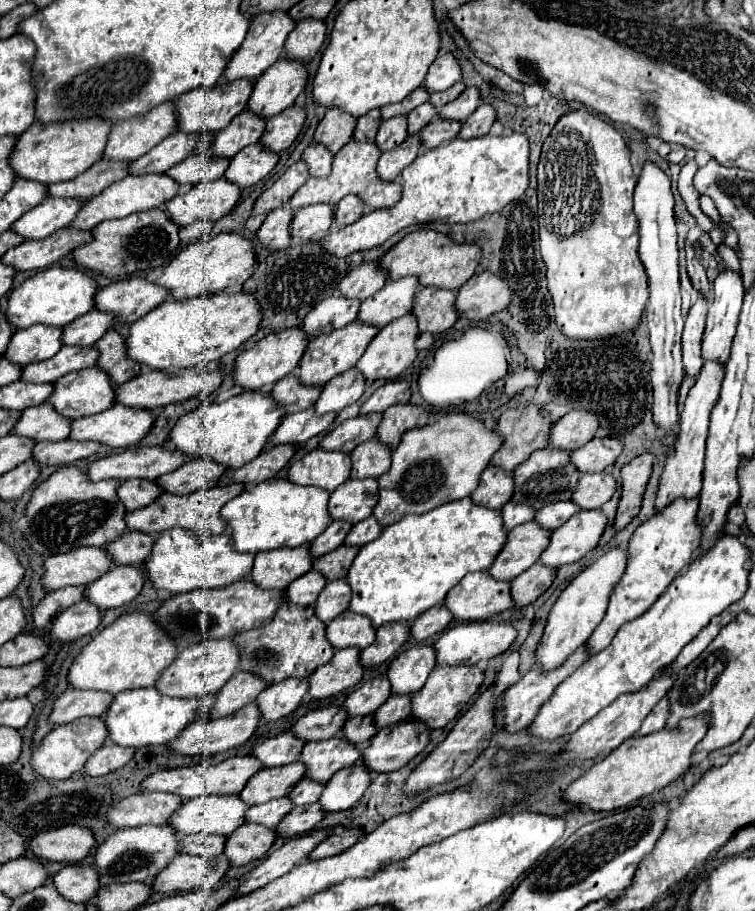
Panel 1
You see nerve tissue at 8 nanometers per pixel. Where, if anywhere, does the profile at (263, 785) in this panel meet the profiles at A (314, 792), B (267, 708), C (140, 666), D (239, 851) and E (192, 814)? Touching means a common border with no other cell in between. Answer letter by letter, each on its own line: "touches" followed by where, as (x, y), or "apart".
A: touches (295, 785)
B: apart
C: apart
D: apart
E: touches (243, 800)

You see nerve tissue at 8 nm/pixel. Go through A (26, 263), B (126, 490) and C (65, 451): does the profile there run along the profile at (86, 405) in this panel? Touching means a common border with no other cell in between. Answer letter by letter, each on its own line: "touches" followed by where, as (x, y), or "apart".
A: apart
B: apart
C: apart

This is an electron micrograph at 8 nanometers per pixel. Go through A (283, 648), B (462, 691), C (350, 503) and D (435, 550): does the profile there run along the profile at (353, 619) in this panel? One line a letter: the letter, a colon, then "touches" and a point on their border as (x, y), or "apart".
A: touches (327, 639)
B: apart
C: apart
D: touches (365, 616)

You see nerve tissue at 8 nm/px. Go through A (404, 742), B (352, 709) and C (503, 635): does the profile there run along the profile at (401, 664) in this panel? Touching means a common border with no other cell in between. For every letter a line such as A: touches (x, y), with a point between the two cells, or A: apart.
A: apart
B: touches (389, 683)
C: touches (435, 654)

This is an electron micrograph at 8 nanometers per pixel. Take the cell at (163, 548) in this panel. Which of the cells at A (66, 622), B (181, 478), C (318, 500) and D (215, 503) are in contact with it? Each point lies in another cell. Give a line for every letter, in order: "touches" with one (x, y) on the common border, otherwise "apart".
A: apart
B: apart
C: touches (236, 548)
D: touches (191, 531)

